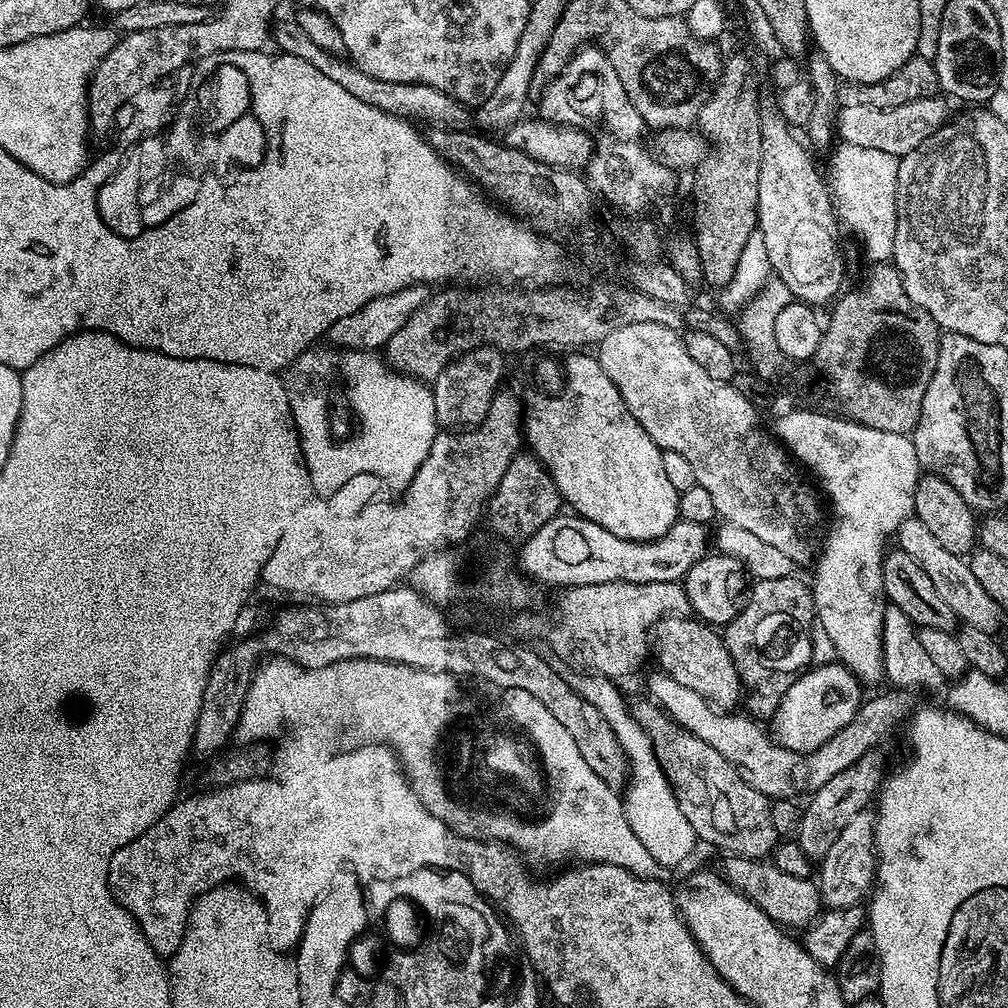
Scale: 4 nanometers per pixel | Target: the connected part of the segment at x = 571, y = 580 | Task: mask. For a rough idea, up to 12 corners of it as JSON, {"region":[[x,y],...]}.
{"region":[[677,522],[662,538],[564,538],[565,588],[679,583],[694,559]]}

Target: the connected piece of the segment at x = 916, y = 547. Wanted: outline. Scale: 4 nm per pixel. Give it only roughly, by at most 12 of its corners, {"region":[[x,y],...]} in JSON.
{"region":[[914,514],[894,540],[957,621],[999,633],[998,602]]}

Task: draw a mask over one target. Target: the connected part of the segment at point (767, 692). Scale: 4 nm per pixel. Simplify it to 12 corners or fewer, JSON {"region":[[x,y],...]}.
{"region":[[798,576],[756,580],[722,632],[747,711],[774,715],[813,663]]}

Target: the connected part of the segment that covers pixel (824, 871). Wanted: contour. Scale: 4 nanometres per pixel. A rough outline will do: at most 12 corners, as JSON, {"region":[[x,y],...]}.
{"region":[[854,814],[818,864],[821,901],[849,908],[876,879],[876,818]]}

